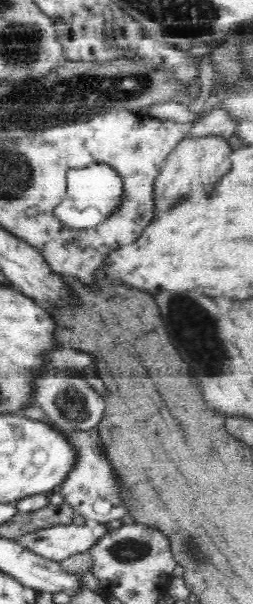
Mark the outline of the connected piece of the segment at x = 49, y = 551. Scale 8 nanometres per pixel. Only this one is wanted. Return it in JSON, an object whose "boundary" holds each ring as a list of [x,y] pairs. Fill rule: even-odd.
{"boundary":[[[88,521],[84,526],[69,523],[30,532],[16,540],[39,556],[60,562],[89,552],[113,530],[101,522]]]}

